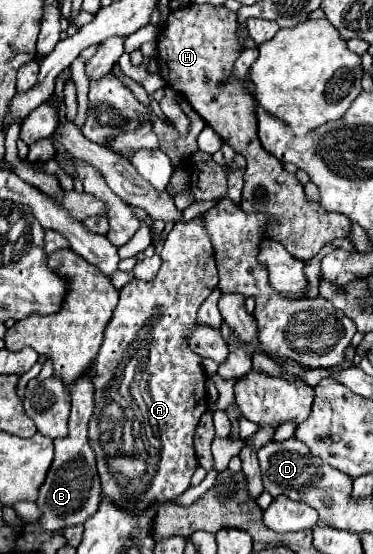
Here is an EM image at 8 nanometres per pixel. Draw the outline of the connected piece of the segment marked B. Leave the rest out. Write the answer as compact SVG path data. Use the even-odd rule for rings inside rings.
M91 373L89 377L81 377L77 385L73 385L71 393L73 405L71 405L71 417L69 417L69 435L63 439L55 439L55 459L49 467L49 473L39 487L37 507L43 511L39 519L39 527L45 531L59 531L71 525L85 523L101 503L101 481L97 475L95 465L95 453L89 445L87 437L87 425L93 413L93 383Z

